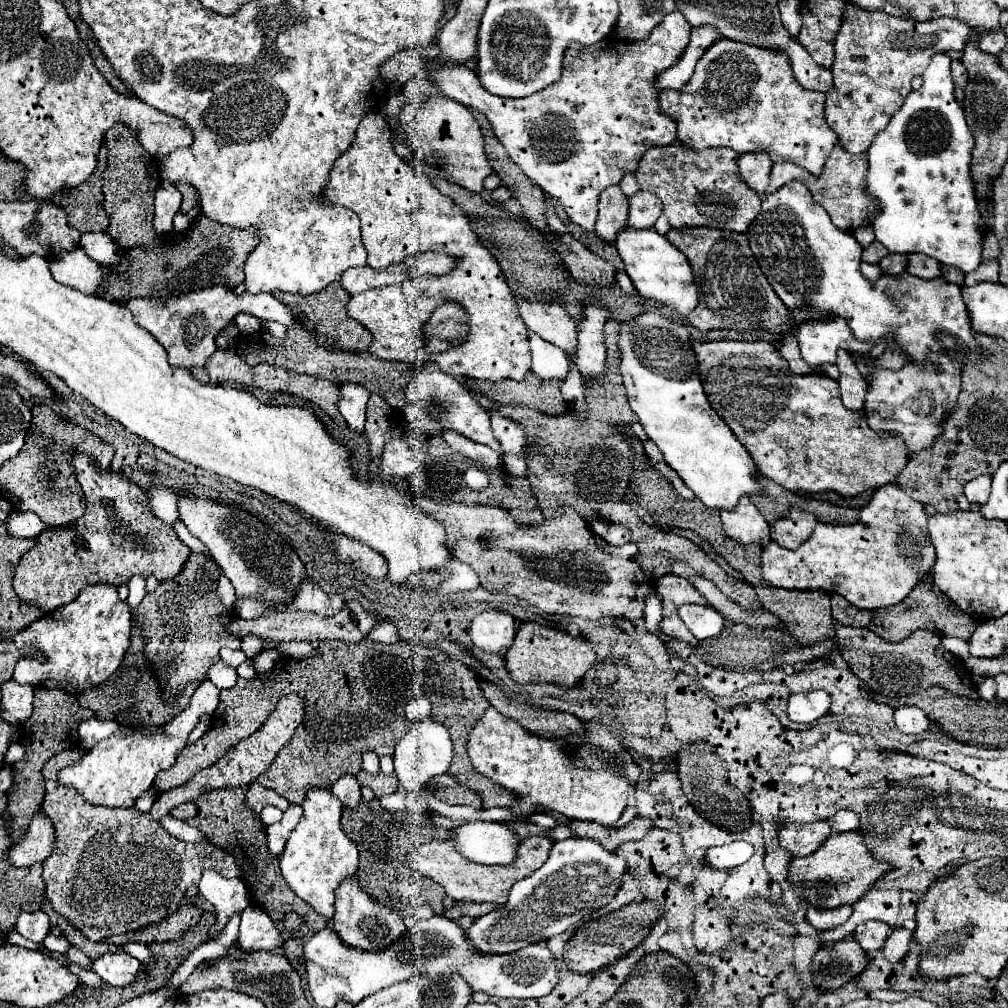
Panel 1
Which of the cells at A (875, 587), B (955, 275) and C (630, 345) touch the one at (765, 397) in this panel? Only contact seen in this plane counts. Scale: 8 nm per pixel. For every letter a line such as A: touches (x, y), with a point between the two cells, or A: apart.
A: touches (884, 483)
B: apart
C: touches (723, 419)

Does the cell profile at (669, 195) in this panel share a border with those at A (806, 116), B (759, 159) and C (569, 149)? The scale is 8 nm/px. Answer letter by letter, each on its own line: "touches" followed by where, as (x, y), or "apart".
A: touches (708, 147)
B: touches (744, 181)
C: touches (652, 147)

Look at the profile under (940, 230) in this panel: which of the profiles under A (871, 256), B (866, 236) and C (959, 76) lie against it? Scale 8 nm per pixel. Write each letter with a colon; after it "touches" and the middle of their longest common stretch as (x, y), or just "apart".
A: touches (883, 245)
B: touches (873, 231)
C: touches (951, 75)

